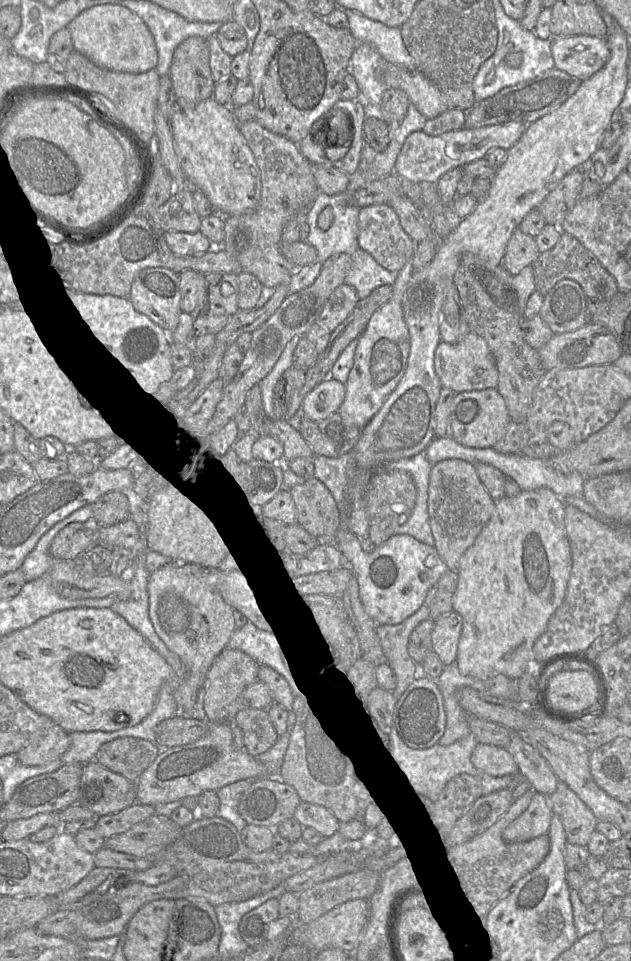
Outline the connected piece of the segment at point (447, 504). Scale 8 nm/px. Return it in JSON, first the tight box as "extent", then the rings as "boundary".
{"extent":[428,459,495,571],"boundary":[[[446,459],[432,466],[428,485],[428,513],[435,548],[449,570],[457,571],[465,551],[474,543],[495,510],[495,501],[480,481],[474,464]]]}

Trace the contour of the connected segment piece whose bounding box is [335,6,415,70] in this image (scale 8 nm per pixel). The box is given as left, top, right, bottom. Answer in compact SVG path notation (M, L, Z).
M341 6L335 9L346 14L348 30L358 44L370 44L385 61L415 70L415 61L403 43L400 27L388 27Z

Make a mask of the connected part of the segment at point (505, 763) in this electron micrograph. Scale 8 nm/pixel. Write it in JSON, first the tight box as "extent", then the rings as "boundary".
{"extent":[471,743,518,777],"boundary":[[[478,743],[474,748],[471,763],[480,771],[493,777],[518,772],[518,765],[503,747]]]}

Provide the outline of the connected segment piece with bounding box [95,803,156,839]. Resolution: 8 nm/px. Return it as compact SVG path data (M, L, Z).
M135 803L118 813L98 817L95 829L107 839L124 833L134 825L156 814L155 806Z

